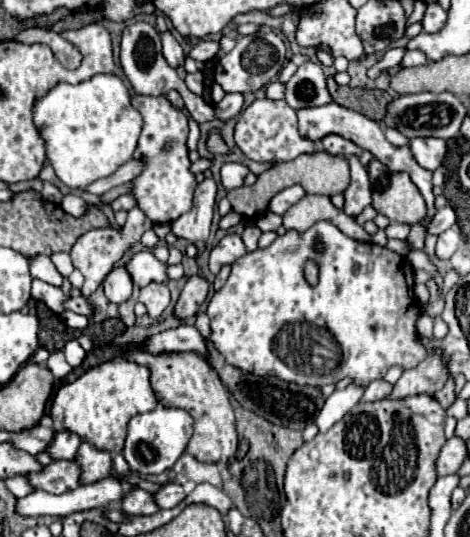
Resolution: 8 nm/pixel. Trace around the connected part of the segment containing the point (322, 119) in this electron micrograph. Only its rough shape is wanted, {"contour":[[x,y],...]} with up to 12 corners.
{"contour":[[336,102],[298,110],[304,138],[344,136],[390,170],[408,172],[434,214],[432,172],[378,122]]}

